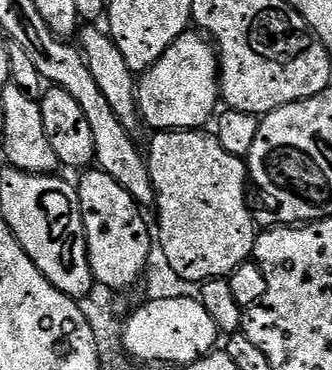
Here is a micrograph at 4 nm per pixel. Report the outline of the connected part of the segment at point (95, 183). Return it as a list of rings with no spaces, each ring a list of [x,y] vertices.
[[[91,167],[76,181],[80,211],[86,236],[88,263],[95,282],[113,291],[130,289],[143,280],[152,242],[152,225],[146,222],[143,206],[139,205],[112,175]]]

